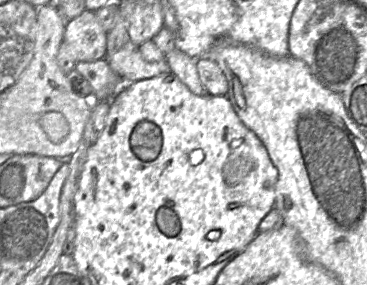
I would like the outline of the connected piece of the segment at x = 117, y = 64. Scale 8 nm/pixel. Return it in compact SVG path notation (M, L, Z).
M130 41L108 56L107 62L111 69L127 82L152 78L170 71L166 59L158 62L148 62L140 53L139 46Z

